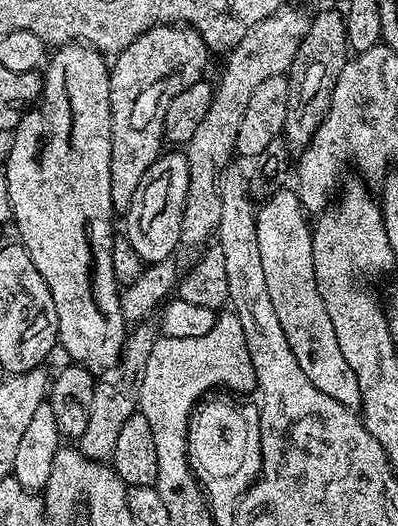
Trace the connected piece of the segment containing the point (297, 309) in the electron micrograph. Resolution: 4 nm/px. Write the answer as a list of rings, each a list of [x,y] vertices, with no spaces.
[[[287,186],[280,187],[258,205],[255,214],[257,247],[261,249],[269,298],[273,298],[273,310],[277,310],[281,330],[285,330],[285,338],[289,342],[289,350],[293,350],[293,358],[297,358],[297,366],[305,370],[305,378],[309,378],[321,394],[329,394],[329,398],[337,398],[337,402],[355,410],[361,405],[361,386],[357,386],[357,374],[349,370],[349,362],[345,362],[345,354],[341,354],[333,322],[317,290],[312,225],[303,211],[298,191],[291,189],[290,192],[289,189]]]

